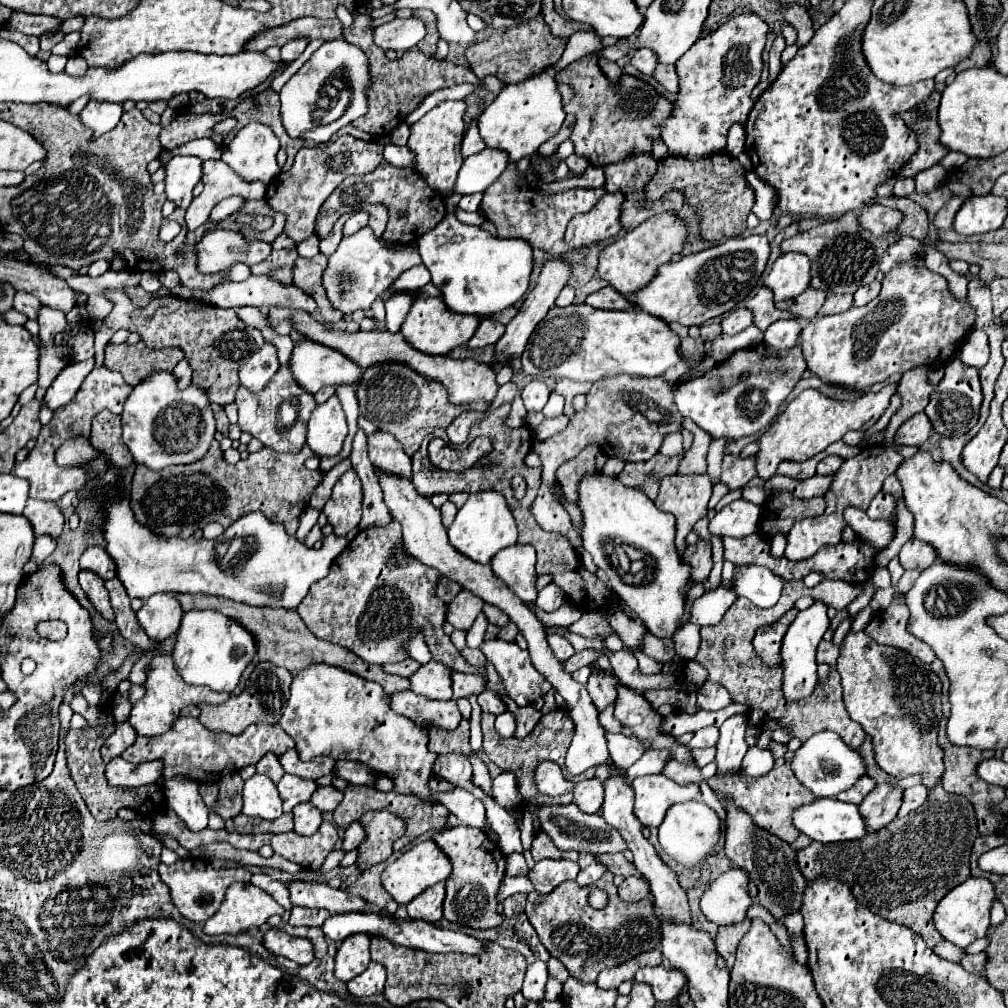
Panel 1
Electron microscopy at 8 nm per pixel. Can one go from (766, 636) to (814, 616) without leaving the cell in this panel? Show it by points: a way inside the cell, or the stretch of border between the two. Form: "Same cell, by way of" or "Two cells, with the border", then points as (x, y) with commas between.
Two cells, with the border (780, 666), (782, 661), (780, 650), (783, 637), (787, 634), (789, 625), (795, 620), (799, 611)

